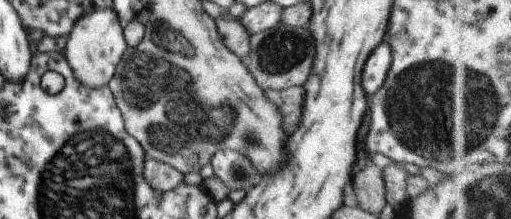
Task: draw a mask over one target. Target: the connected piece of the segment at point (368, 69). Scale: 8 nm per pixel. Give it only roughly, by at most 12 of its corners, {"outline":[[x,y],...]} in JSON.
{"outline":[[384,38],[362,70],[362,88],[374,94],[390,68],[390,46]]}

